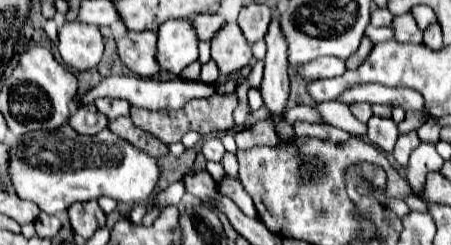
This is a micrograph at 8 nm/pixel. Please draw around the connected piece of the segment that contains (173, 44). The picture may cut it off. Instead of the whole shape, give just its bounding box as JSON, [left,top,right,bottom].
[157,19,199,75]

